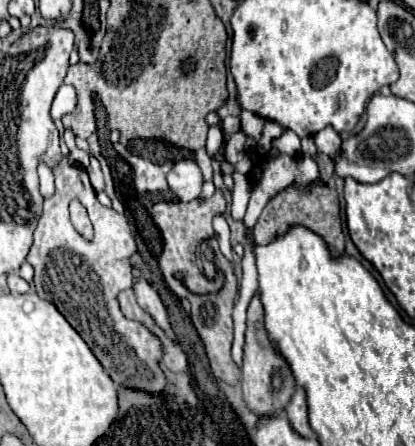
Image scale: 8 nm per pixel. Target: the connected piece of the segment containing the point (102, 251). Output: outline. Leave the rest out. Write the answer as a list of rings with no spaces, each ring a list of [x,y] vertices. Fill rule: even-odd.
[[[62,159],[54,169],[54,177],[56,193],[44,201],[44,213],[34,231],[34,245],[26,257],[34,267],[36,293],[56,305],[118,385],[158,395],[166,387],[166,377],[158,367],[164,355],[162,341],[146,325],[126,319],[116,301],[116,295],[134,283],[130,257],[136,253],[136,243],[130,225],[124,215],[96,201],[94,187],[84,169]],[[72,199],[78,199],[88,211],[94,225],[94,239],[90,241],[70,223],[68,205]]]

